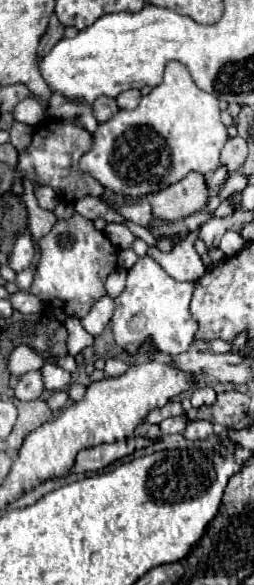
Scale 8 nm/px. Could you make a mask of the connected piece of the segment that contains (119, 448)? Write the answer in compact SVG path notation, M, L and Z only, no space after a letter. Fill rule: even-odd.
M139 436L139 438L129 438L125 442L117 442L113 446L93 446L93 448L87 448L87 450L79 452L73 472L81 474L81 472L97 472L97 470L103 470L111 462L115 462L115 460L131 454L137 448L145 448L145 446L153 444L153 442L157 442L157 440L141 438Z

